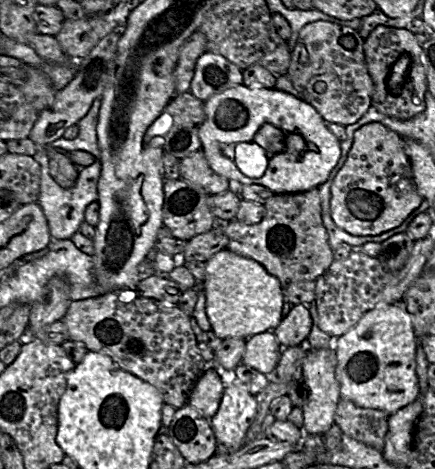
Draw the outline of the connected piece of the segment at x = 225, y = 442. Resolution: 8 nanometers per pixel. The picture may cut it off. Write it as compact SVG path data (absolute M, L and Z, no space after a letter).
M233 372L223 373L224 394L210 425L217 440L216 453L235 452L243 446L256 414L256 397Z

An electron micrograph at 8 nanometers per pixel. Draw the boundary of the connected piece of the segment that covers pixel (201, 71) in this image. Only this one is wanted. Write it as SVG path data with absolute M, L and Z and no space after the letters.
M206 51L195 67L189 92L205 102L211 96L243 84L242 70L220 54Z

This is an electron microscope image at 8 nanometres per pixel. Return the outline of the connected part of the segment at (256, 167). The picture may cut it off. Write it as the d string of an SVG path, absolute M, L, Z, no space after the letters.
M254 142L238 143L234 147L234 161L245 176L260 178L267 168L269 153Z

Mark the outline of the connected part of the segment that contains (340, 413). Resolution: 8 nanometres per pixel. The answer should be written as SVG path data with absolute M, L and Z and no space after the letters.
M340 399L334 423L349 437L380 452L385 445L389 414L382 410L364 408L347 399Z

